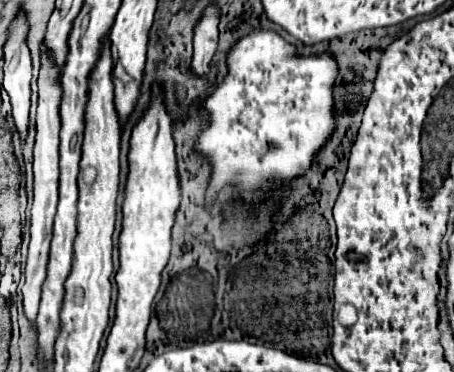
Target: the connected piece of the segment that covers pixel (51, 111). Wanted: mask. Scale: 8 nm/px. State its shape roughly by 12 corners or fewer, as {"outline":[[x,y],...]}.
{"outline":[[41,43],[23,307],[35,321],[57,207],[59,67]]}

